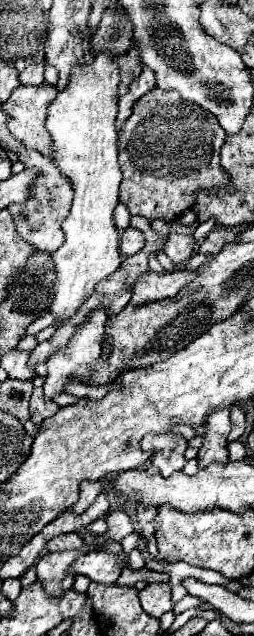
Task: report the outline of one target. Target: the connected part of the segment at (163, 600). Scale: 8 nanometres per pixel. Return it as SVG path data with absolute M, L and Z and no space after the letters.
M168 582L148 584L144 590L140 590L140 604L144 612L154 618L160 618L164 612L170 612L174 606L170 584Z

